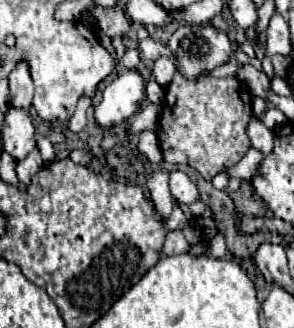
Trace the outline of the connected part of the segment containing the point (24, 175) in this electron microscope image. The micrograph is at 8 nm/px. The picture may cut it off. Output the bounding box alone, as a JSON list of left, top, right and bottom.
[16,149,44,189]

